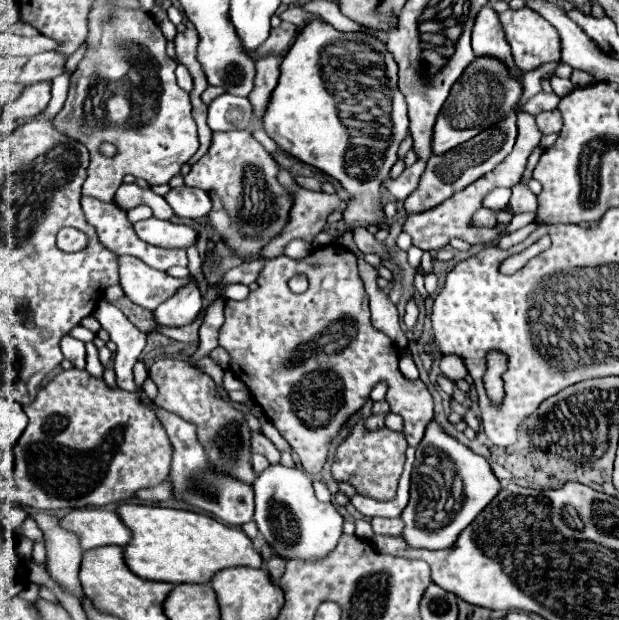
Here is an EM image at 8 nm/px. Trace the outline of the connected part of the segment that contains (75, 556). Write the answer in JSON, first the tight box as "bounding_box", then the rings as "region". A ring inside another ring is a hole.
{"bounding_box":[34,512,84,602],"region":[[[38,512],[34,514],[34,520],[42,528],[46,536],[46,570],[52,576],[54,582],[58,582],[66,592],[76,596],[80,602],[84,600],[84,592],[78,580],[78,570],[80,570],[80,558],[82,558],[82,548],[78,544],[78,538],[62,530],[58,524],[58,518]]]}

